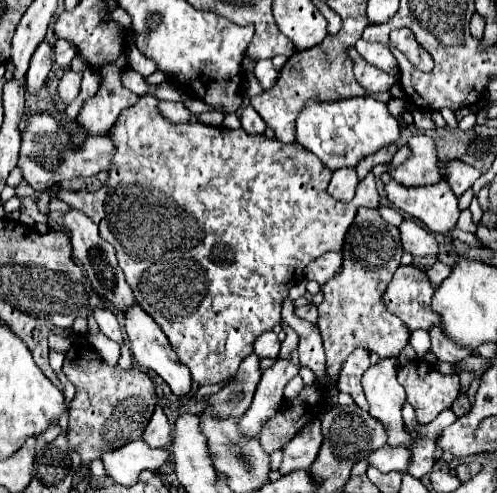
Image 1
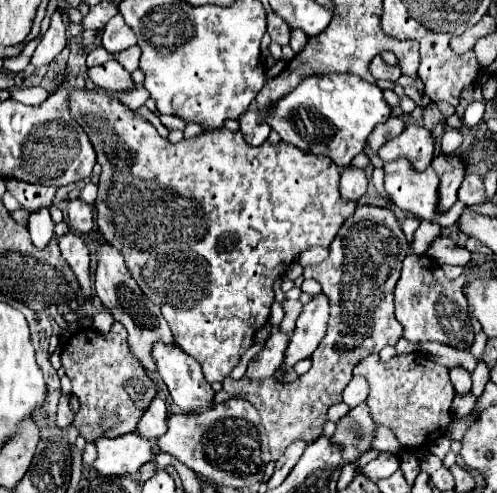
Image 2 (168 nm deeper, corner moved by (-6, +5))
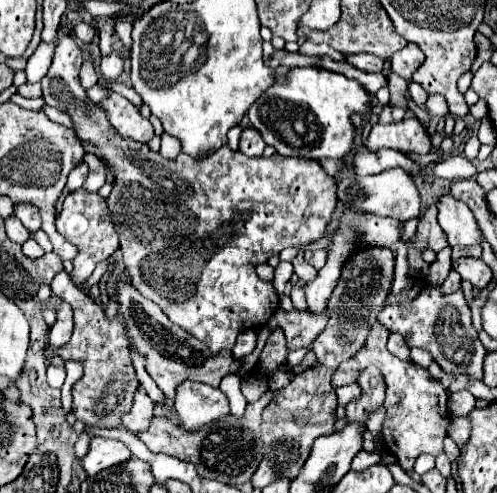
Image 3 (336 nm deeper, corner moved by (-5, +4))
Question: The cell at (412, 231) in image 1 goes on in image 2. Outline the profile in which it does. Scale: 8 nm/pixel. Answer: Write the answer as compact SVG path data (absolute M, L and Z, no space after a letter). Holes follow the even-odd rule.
M436 237L434 243L428 249L428 257L436 259L440 265L460 265L466 267L470 263L470 251L464 247L454 245L452 239L446 237Z

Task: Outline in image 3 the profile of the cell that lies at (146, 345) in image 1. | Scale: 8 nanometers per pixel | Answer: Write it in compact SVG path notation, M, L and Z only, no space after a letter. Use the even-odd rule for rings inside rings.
M183 380L177 386L175 412L187 430L199 430L199 426L229 414L229 400L221 390L203 382Z

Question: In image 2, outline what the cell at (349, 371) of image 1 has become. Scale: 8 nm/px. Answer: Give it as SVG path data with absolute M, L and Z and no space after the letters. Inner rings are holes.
M376 353L360 361L354 375L366 377L370 383L370 395L366 399L370 415L378 425L392 429L404 449L424 449L440 435L448 433L452 423L450 403L454 399L454 387L450 383L448 369L430 361L424 353L396 355L390 361L380 361Z

